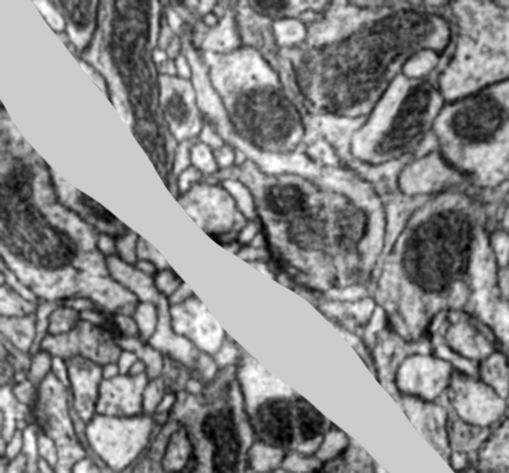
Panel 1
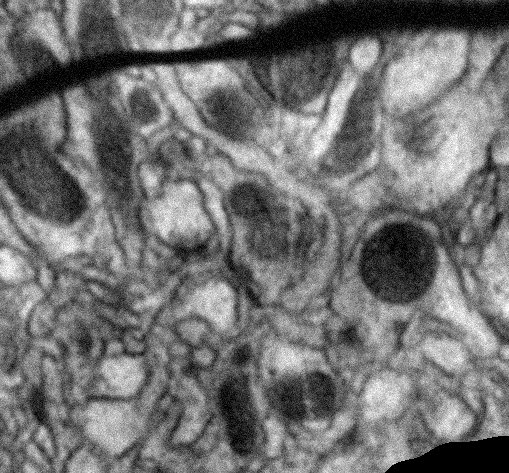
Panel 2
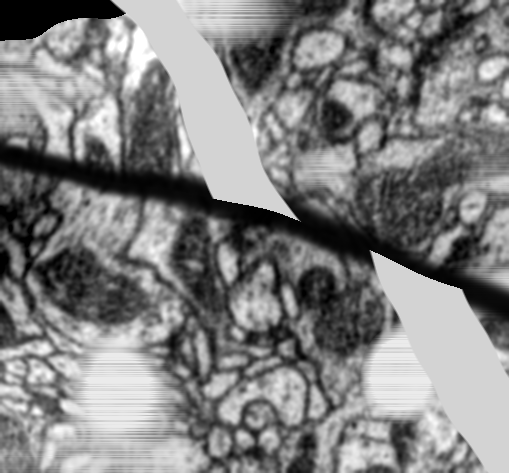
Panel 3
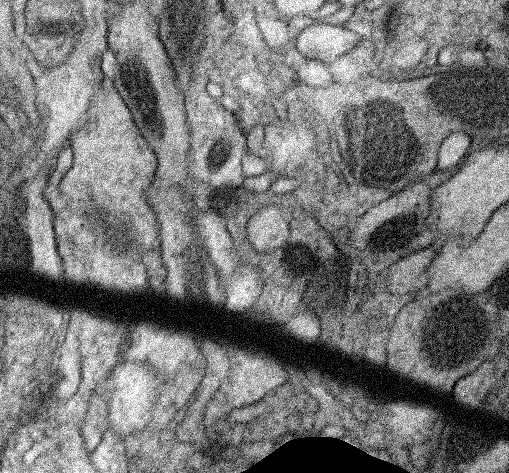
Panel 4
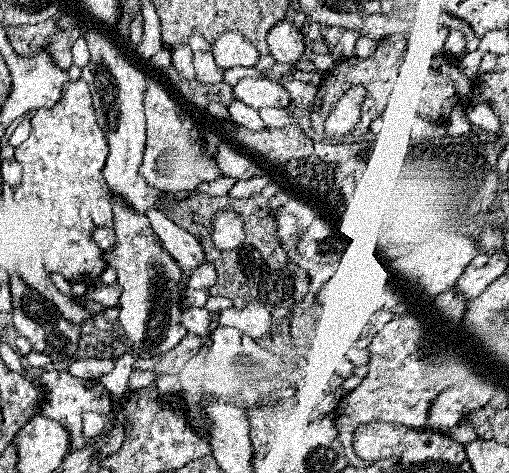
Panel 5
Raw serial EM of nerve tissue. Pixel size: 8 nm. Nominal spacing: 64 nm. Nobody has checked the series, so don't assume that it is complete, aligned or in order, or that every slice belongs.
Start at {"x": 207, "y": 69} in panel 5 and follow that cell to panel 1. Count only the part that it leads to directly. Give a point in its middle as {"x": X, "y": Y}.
{"x": 208, "y": 1}

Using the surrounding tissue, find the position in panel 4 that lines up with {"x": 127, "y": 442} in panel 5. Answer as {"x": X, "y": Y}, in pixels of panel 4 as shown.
{"x": 215, "y": 377}

